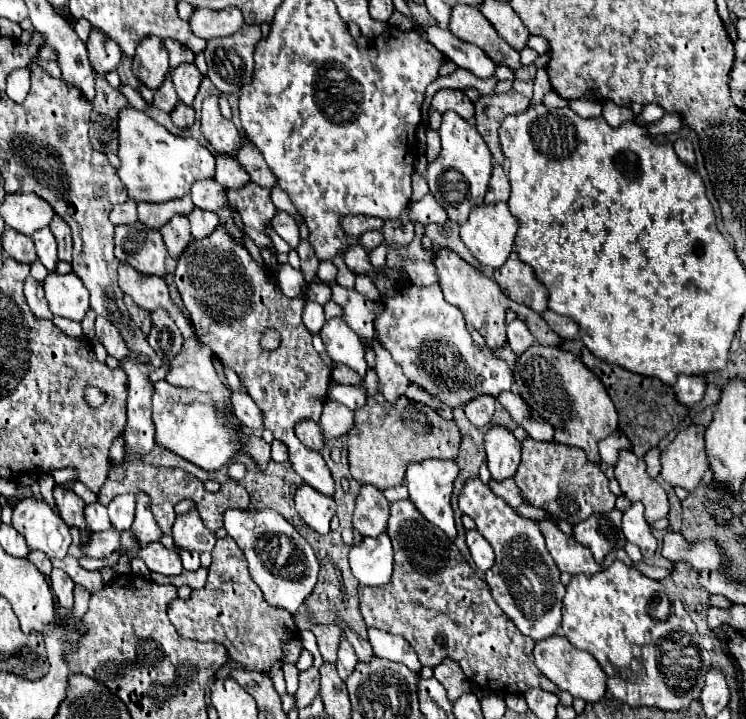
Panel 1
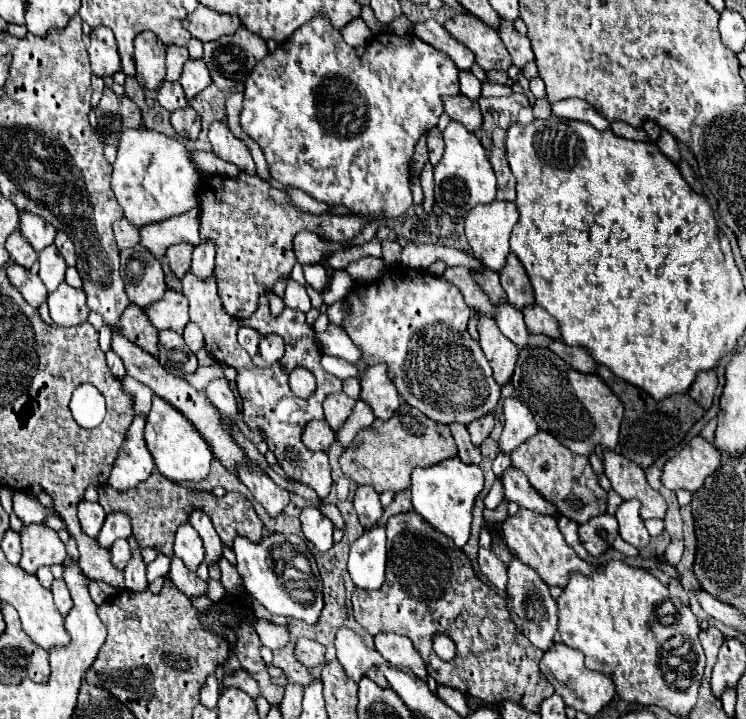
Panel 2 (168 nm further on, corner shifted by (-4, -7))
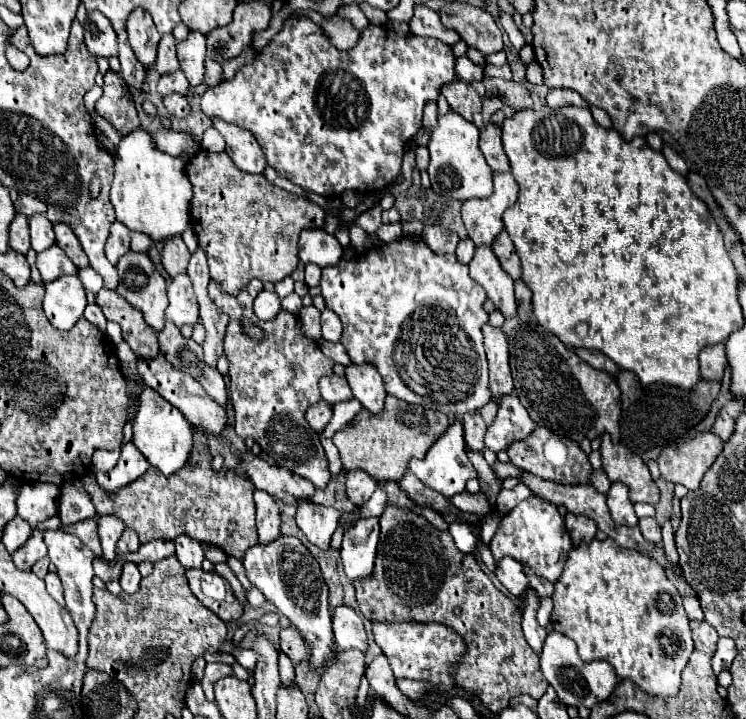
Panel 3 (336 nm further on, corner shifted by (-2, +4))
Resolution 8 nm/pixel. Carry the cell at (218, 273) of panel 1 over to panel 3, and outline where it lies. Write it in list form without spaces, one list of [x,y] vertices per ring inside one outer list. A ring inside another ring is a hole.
[[[252,279],[238,298],[226,298],[214,280],[210,280],[208,286],[208,294],[214,304],[230,318],[224,338],[224,356],[228,358],[230,400],[236,414],[234,430],[240,438],[252,438],[270,458],[276,460],[278,466],[304,476],[322,490],[330,480],[328,462],[320,444],[320,436],[308,426],[304,412],[308,406],[322,400],[318,380],[332,374],[334,362],[322,354],[314,340],[304,336],[296,314],[280,310],[274,320],[258,320],[252,310],[252,302],[262,290],[263,283],[258,279]],[[242,320],[250,320],[254,326],[258,326],[264,332],[264,338],[250,338],[244,332]],[[280,414],[282,426],[272,426],[270,422],[278,420]]]

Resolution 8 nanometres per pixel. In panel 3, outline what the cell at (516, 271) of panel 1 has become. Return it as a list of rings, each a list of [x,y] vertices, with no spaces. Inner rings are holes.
[[[500,232],[494,238],[492,250],[498,256],[502,268],[512,276],[512,280],[518,280],[520,278],[520,258],[518,258],[518,254],[514,250],[514,244],[512,244],[512,240],[506,232]]]

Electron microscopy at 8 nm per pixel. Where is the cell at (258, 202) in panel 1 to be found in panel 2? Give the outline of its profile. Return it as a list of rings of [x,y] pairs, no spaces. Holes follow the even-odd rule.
[[[204,175],[200,183],[200,239],[212,239],[216,243],[216,277],[222,305],[230,315],[240,319],[246,319],[256,311],[258,295],[264,293],[266,287],[272,287],[282,275],[290,275],[294,267],[292,239],[298,231],[308,229],[336,243],[352,243],[368,223],[368,219],[358,215],[310,215],[296,209],[284,191],[270,187],[258,175]]]

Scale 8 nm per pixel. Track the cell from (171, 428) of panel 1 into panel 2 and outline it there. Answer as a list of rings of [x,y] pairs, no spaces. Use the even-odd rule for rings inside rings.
[[[154,395],[152,399],[152,409],[148,413],[144,439],[158,471],[170,481],[204,481],[208,477],[214,461],[212,449],[208,447],[204,437],[196,431],[196,427],[192,427],[188,417],[180,415],[176,407],[164,403],[158,395]]]

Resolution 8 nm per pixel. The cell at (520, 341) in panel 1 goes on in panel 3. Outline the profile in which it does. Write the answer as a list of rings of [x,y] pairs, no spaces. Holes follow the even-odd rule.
[[[476,248],[476,254],[468,268],[470,276],[486,290],[488,298],[498,306],[498,310],[506,318],[516,316],[514,280],[510,280],[508,272],[500,266],[492,248]]]

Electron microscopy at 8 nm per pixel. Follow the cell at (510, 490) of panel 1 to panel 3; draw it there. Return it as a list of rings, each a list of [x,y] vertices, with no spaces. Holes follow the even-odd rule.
[[[670,522],[662,524],[662,550],[664,550],[666,558],[670,560],[670,564],[678,562],[678,552],[676,552],[676,546],[674,546],[674,530],[672,530]]]

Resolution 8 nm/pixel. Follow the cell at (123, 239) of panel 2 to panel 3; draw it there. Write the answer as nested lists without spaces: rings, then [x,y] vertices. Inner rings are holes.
[[[114,222],[110,228],[110,238],[106,242],[106,258],[116,266],[120,256],[128,252],[128,246],[130,246],[130,232],[120,222]],[[124,234],[128,234],[128,242],[124,242]]]

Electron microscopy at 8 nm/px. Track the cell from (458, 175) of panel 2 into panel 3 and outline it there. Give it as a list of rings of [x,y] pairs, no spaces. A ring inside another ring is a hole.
[[[448,112],[438,116],[438,124],[430,134],[430,166],[428,176],[432,190],[446,198],[470,200],[470,198],[486,198],[492,190],[492,170],[486,164],[480,148],[478,148],[478,128],[464,120],[456,112]]]

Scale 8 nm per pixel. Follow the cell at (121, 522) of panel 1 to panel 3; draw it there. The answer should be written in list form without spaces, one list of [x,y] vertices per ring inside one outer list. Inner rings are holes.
[[[102,516],[98,520],[98,534],[100,534],[100,542],[102,542],[106,560],[116,558],[116,542],[120,540],[124,528],[126,526],[122,520],[118,520],[118,516]]]

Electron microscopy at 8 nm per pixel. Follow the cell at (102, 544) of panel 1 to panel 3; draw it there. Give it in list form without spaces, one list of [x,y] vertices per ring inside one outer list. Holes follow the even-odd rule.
[[[126,528],[118,542],[118,552],[138,552],[138,548],[140,548],[138,534],[132,528]]]

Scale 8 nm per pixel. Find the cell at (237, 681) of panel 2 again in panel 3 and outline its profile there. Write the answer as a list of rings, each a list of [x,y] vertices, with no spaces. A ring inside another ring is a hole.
[[[206,664],[204,678],[200,680],[202,690],[206,692],[206,700],[214,702],[214,692],[212,692],[214,682],[220,680],[220,678],[224,678],[224,676],[230,676],[230,674],[232,674],[232,668],[228,664]]]

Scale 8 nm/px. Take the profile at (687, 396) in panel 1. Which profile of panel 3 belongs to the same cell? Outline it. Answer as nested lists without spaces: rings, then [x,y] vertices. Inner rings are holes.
[[[724,342],[708,346],[700,354],[700,374],[704,380],[722,380],[726,364],[728,364],[728,360],[726,360]]]

